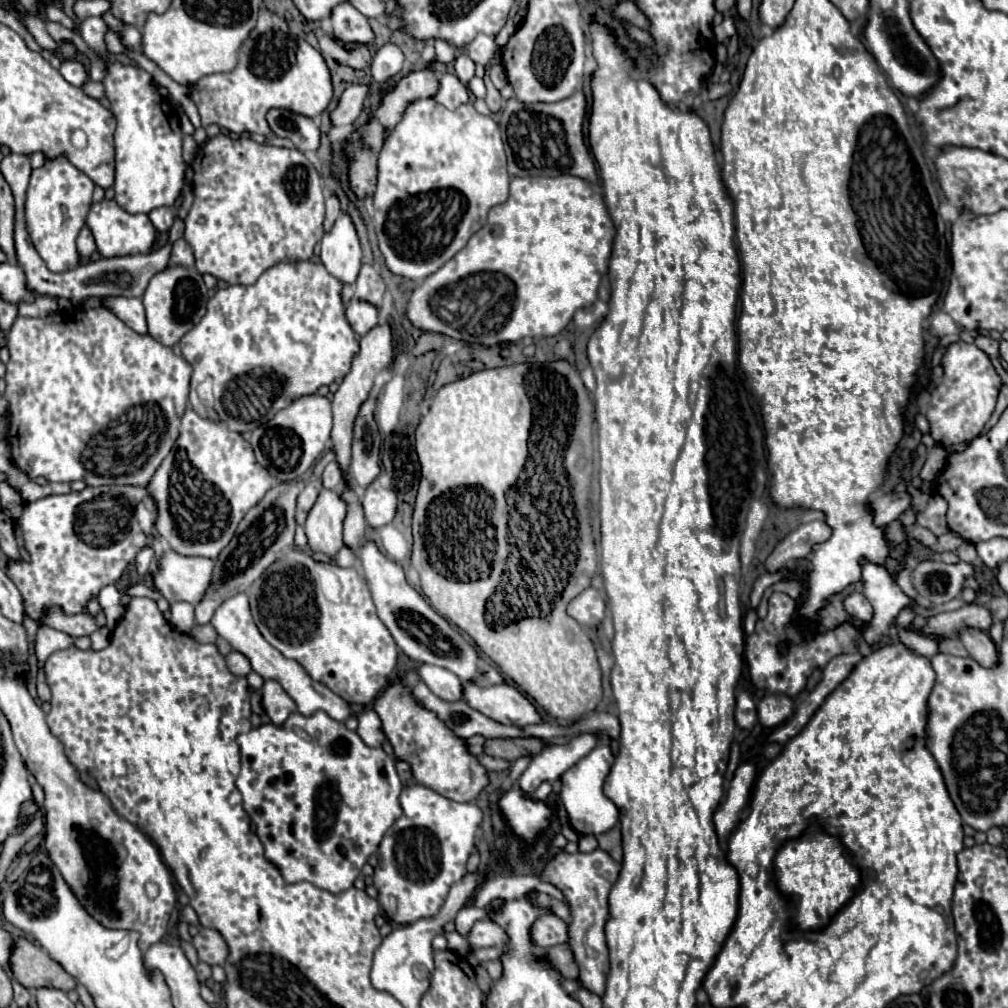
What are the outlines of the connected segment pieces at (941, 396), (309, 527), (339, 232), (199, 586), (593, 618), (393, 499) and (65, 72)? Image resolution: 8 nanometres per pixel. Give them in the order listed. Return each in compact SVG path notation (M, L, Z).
M959 340L951 344L943 356L943 384L931 392L931 402L927 410L927 420L931 424L931 436L943 448L973 440L985 422L991 418L997 394L1001 388L1001 378L983 350L975 344L965 344Z
M323 488L305 522L305 534L313 552L325 552L331 556L337 554L343 546L345 516L347 504L341 498L341 492Z
M343 212L321 240L321 262L325 270L343 284L355 282L361 268L361 246L353 220Z
M173 550L159 558L159 568L151 572L153 586L169 604L179 600L199 602L213 572L213 560L199 556L181 556Z
M595 588L585 590L569 604L569 616L583 626L597 626L605 618L605 598Z
M377 480L365 490L363 496L363 512L369 526L379 528L393 522L397 514L397 494L391 488L383 488Z
M65 60L61 64L59 72L73 86L83 86L83 82L87 80L87 70L85 70L85 66L79 60Z

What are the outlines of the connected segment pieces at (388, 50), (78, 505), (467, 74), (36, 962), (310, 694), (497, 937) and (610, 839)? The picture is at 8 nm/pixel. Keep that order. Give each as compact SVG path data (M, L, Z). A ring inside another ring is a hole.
M395 44L381 46L371 62L371 76L375 82L387 82L403 68L403 52Z
M87 486L81 492L71 492L65 496L45 496L35 502L25 502L23 514L15 522L15 526L23 532L29 560L9 560L5 570L23 596L25 614L41 624L45 612L53 606L59 606L65 614L83 612L89 600L99 596L99 590L103 586L115 584L123 576L123 570L133 562L137 550L147 544L143 540L151 540L153 522L155 502L149 492L139 486Z
M459 54L455 58L455 76L459 76L463 84L467 84L475 76L475 62L467 54Z
M15 938L9 966L13 978L27 990L57 988L69 992L75 988L75 980L63 970L63 966L51 960L43 948L25 938Z
M237 594L229 600L225 600L213 614L211 618L211 624L215 626L217 634L223 636L237 652L245 654L249 660L251 660L251 666L257 674L261 674L265 680L277 680L285 692L297 702L297 710L303 714L303 716L311 716L313 712L317 710L323 710L327 712L333 720L347 720L351 716L351 708L349 704L339 698L335 692L331 692L325 684L321 682L315 682L309 678L309 674L295 662L295 660L287 660L279 650L275 650L263 636L261 632L257 630L253 618L251 618L251 612L249 612L249 602L247 602L247 596L245 594Z
M479 920L471 932L465 936L465 940L469 942L471 948L485 948L485 946L503 946L507 944L507 934L503 932L503 928L499 928L497 924L493 924L491 920Z
M619 826L611 828L609 832L605 832L605 834L601 834L596 838L599 848L609 852L617 862L621 862L623 852L621 852L621 828Z

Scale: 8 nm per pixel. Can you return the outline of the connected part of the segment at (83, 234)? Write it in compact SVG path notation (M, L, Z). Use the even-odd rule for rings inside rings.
M85 224L85 226L81 228L81 232L79 232L79 238L77 238L77 250L79 250L81 258L89 258L89 256L97 250L95 240L93 240L93 234L91 234L91 230L89 230L87 224Z

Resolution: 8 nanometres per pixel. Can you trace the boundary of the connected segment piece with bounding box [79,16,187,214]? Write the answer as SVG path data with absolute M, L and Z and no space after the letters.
M89 16L81 22L81 38L87 42L87 46L95 52L95 58L105 64L105 78L101 80L105 88L105 96L111 102L111 112L117 120L117 130L115 130L115 202L129 214L139 214L139 212L151 212L153 208L159 206L173 206L175 200L181 194L183 182L185 182L185 170L187 164L181 158L181 142L183 142L183 132L179 128L179 118L175 116L175 108L169 104L167 98L159 94L159 86L153 82L151 74L141 70L139 66L133 64L123 64L117 60L109 60L109 50L105 44L105 34L107 34L107 24L103 18Z

